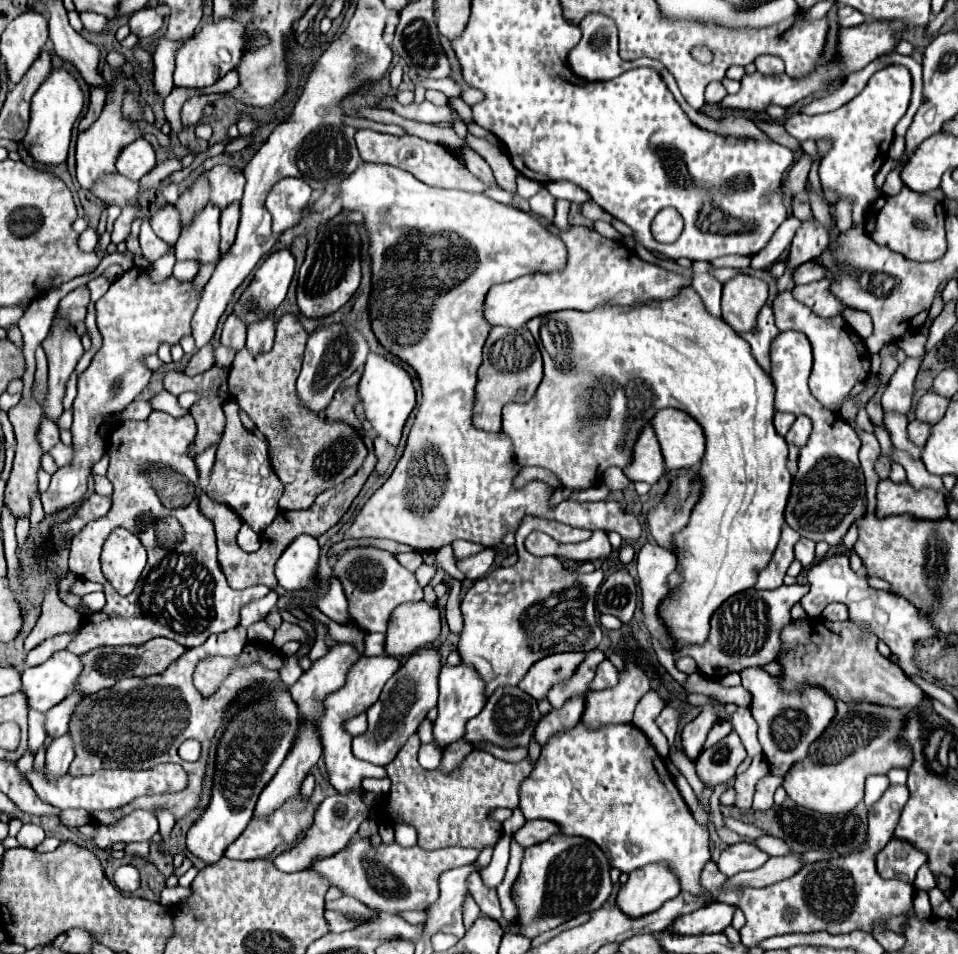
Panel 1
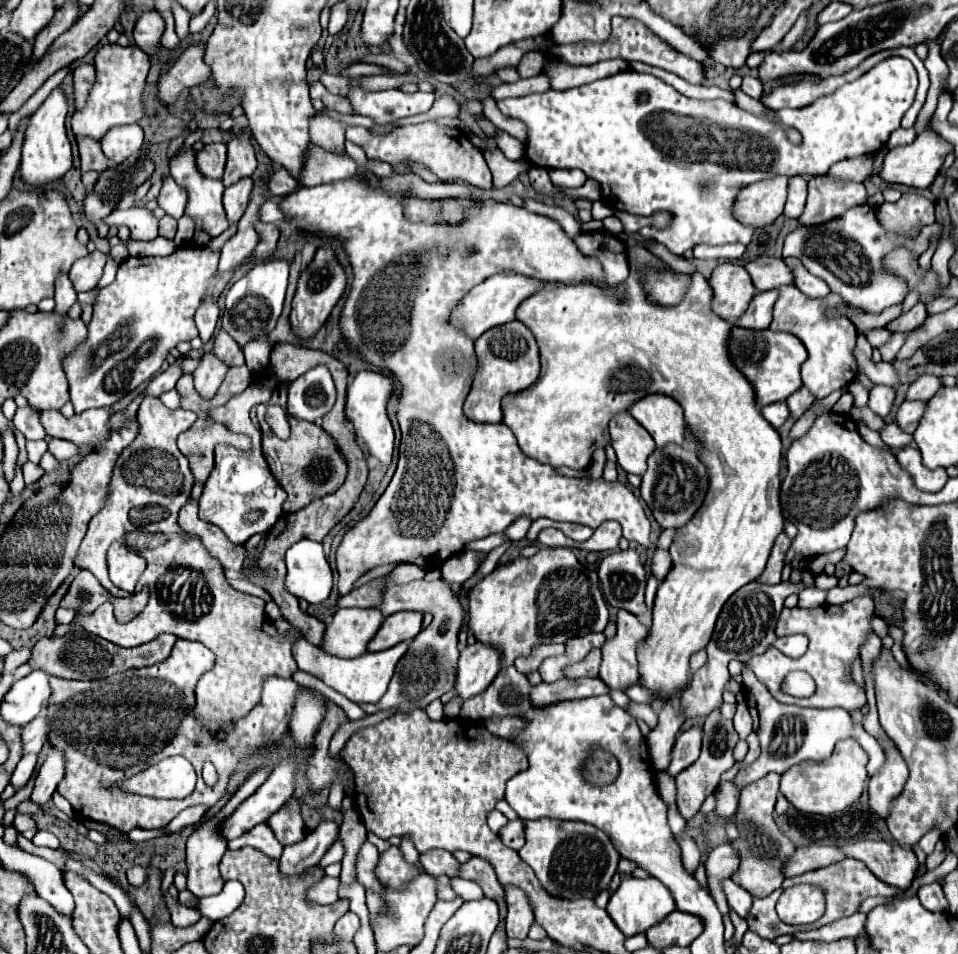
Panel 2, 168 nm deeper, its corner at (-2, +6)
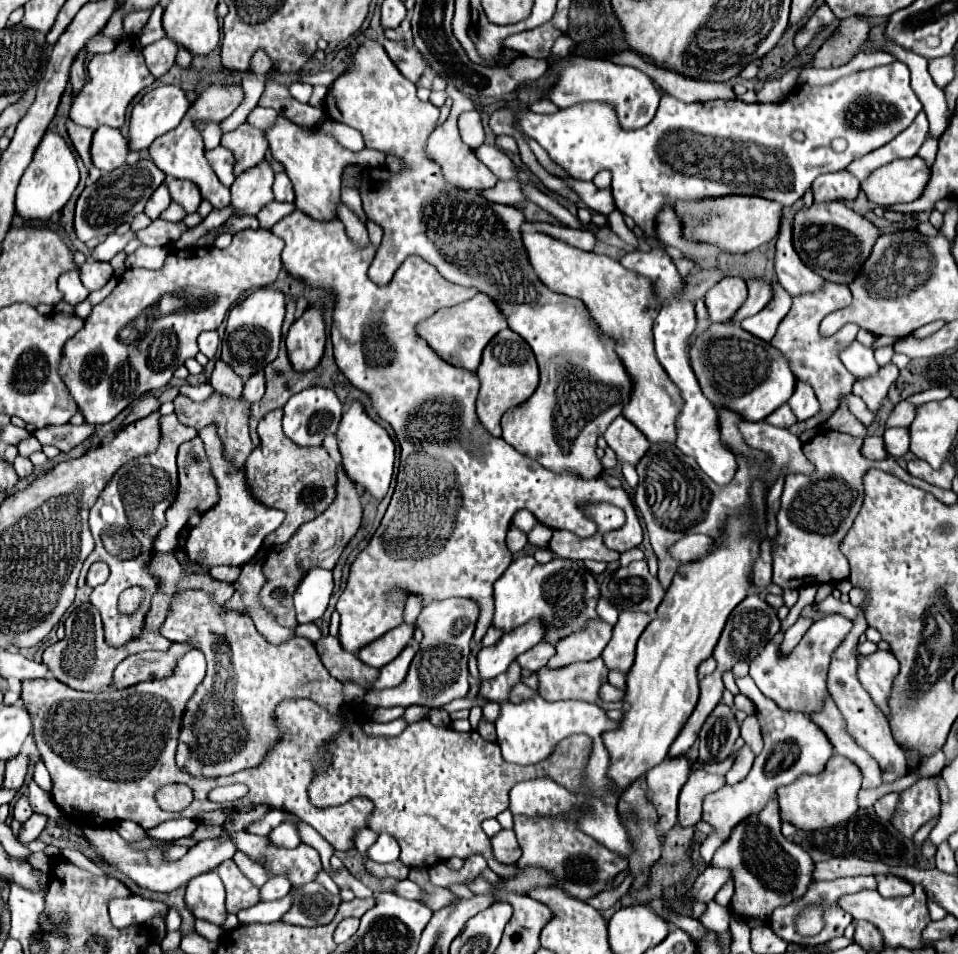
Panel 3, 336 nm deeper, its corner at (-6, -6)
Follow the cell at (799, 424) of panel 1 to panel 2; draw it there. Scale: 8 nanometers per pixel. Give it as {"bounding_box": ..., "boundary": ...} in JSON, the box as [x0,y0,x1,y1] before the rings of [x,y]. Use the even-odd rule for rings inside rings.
{"bounding_box":[787,386,815,418],"boundary":[[[801,386],[797,392],[793,392],[789,398],[787,398],[787,406],[789,406],[789,412],[793,418],[799,418],[803,416],[805,410],[809,410],[809,406],[815,402],[815,396],[805,388]]]}

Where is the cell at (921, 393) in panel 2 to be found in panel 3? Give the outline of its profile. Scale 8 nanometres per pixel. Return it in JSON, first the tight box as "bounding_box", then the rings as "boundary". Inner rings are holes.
{"bounding_box":[887,400,915,426],"boundary":[[[903,400],[895,406],[895,410],[891,412],[889,420],[887,420],[887,426],[911,426],[913,418],[915,418],[915,404]]]}

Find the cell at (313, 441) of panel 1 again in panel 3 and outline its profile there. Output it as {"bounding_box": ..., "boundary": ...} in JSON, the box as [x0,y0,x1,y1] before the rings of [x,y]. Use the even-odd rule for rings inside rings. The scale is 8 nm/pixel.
{"bounding_box":[247,410,337,546],"boundary":[[[281,410],[269,412],[257,426],[261,438],[261,452],[265,458],[247,460],[247,478],[255,498],[263,498],[265,506],[279,508],[287,514],[285,522],[265,538],[265,546],[283,544],[305,522],[313,520],[329,508],[337,494],[337,464],[323,446],[295,446],[281,428]],[[317,476],[317,478],[315,478]]]}

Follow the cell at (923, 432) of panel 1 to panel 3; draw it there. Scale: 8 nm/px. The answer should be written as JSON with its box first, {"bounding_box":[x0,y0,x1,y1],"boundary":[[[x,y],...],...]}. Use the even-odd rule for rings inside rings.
{"bounding_box":[863,436,889,460],"boundary":[[[869,436],[869,438],[863,442],[863,452],[865,452],[867,458],[871,458],[871,460],[883,460],[885,456],[889,456],[889,452],[885,450],[883,438],[877,438],[877,436]]]}

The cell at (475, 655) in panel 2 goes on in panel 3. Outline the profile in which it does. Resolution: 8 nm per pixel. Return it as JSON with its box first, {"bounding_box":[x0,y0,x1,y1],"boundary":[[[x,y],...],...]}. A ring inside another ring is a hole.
{"bounding_box":[477,620,543,682],"boundary":[[[531,620],[525,626],[519,626],[513,632],[503,634],[497,644],[481,648],[481,652],[477,654],[479,682],[493,680],[495,676],[507,672],[507,668],[519,654],[543,640],[543,632],[543,624],[539,620]]]}

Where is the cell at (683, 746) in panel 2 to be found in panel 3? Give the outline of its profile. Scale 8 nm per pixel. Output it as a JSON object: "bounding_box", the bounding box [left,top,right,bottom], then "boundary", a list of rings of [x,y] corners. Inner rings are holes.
{"bounding_box":[645,756,693,832],"boundary":[[[687,756],[665,758],[659,766],[647,772],[645,782],[651,790],[651,800],[659,812],[659,830],[669,832],[677,822],[677,796],[693,770]]]}

